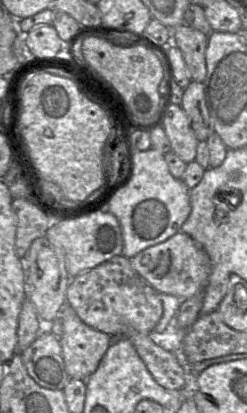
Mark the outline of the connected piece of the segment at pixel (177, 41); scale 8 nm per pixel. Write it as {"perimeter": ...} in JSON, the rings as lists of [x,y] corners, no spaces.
{"perimeter":[[[183,23],[171,30],[171,42],[182,52],[191,80],[204,82],[207,74],[206,48],[208,36]]]}

